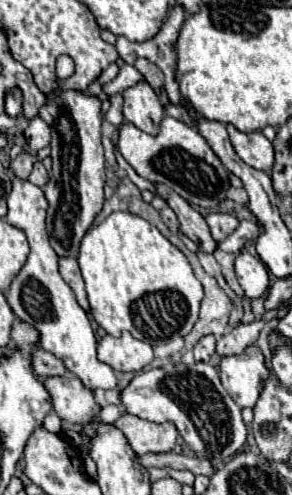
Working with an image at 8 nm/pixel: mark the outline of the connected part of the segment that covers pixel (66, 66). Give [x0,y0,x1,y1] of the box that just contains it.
[56,54,74,82]

